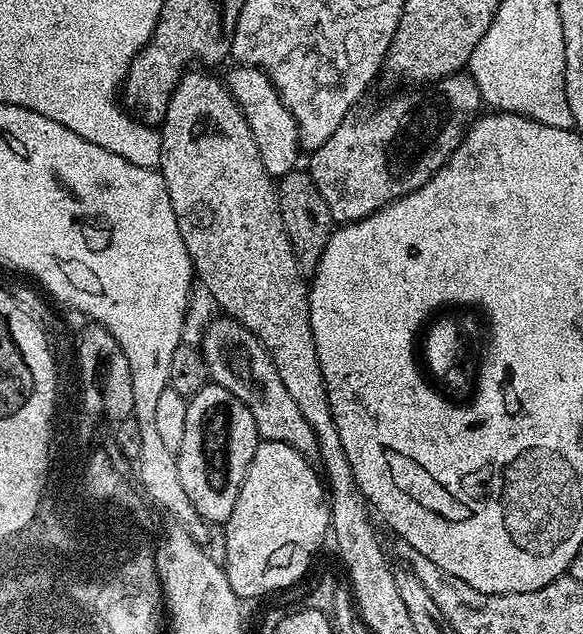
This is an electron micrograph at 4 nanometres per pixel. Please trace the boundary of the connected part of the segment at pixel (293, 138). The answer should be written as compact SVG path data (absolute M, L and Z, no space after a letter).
M233 65L233 70L226 77L228 91L232 93L233 100L240 106L244 118L250 124L250 132L258 144L258 152L266 164L266 172L272 175L273 179L279 180L291 170L297 169L296 162L302 155L300 145L300 133L296 127L294 116L286 108L286 104L278 96L274 84L264 71L256 66Z

